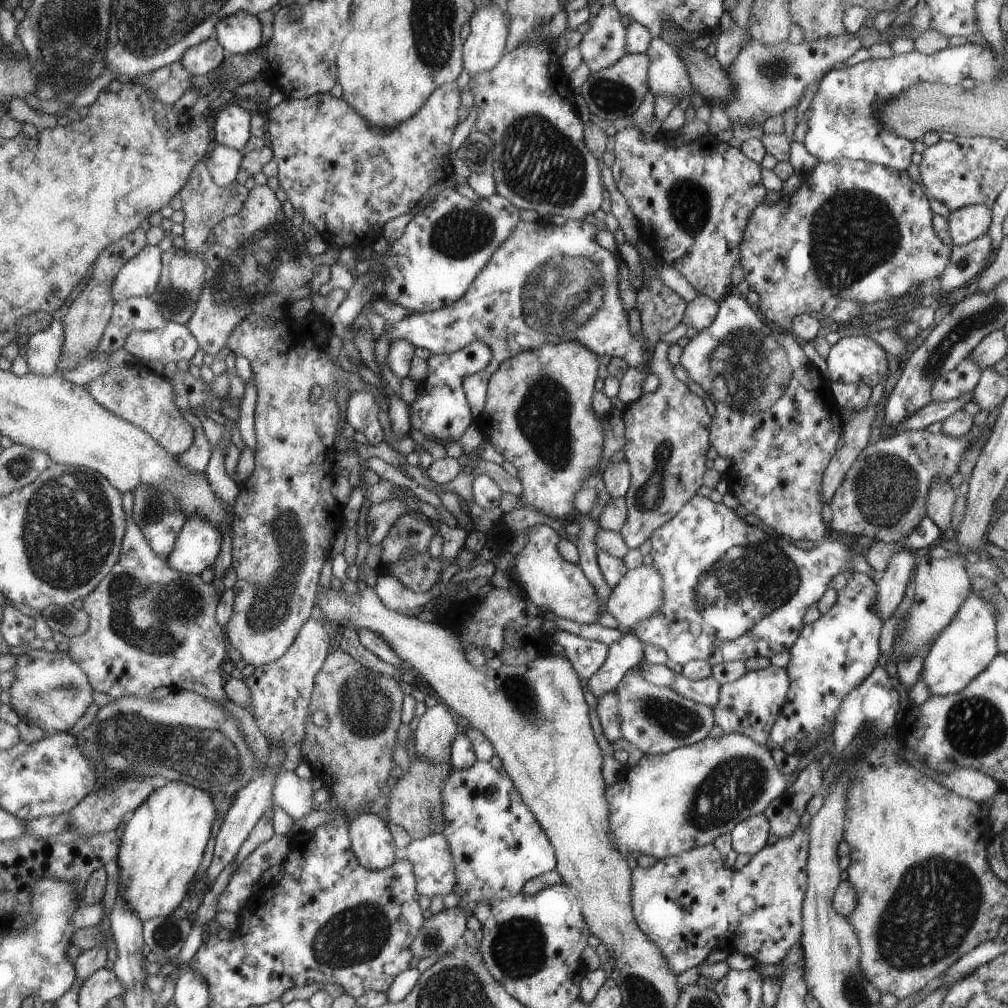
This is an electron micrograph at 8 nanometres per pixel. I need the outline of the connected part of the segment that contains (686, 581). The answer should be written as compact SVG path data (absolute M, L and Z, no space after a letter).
M695 495L690 501L679 509L673 518L670 518L665 524L659 526L651 533L650 551L652 567L662 575L662 598L663 604L654 612L654 615L648 619L636 622L632 626L631 632L636 635L644 644L655 645L662 648L669 660L677 664L685 665L687 661L701 659L707 661L712 667L714 664L727 661L745 661L749 657L762 656L768 658L781 651L788 651L798 638L802 630L803 614L813 602L827 590L828 582L837 573L842 573L843 568L849 566L851 569L851 557L853 555L847 552L847 545L841 542L831 541L822 538L812 550L802 550L793 545L793 543L783 536L777 534L765 534L759 528L747 525L745 521L734 512L734 509L726 507L723 503L712 502L707 497Z

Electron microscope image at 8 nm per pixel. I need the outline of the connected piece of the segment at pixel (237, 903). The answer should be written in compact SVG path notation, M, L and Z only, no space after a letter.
M272 835L260 843L236 866L227 885L218 896L216 913L220 910L237 913L247 902L265 870L273 864L281 865L290 852L289 835Z

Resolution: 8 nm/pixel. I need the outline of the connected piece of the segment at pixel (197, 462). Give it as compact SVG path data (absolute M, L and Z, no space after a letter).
M187 412L187 418L191 418L194 442L189 449L174 456L174 458L179 466L186 468L190 473L204 474L212 448L203 435L203 429L198 418L191 412Z

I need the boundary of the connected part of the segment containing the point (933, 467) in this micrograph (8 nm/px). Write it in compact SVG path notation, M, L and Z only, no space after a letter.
M985 422L979 426L972 426L971 430L962 437L947 436L941 432L932 434L925 429L899 431L888 437L881 436L875 443L867 444L845 471L841 484L835 489L828 502L832 512L830 528L837 532L867 536L884 543L895 544L904 539L925 516L926 496L930 482L935 477L947 481L957 471L959 458L967 448L969 440L981 436L984 427Z

